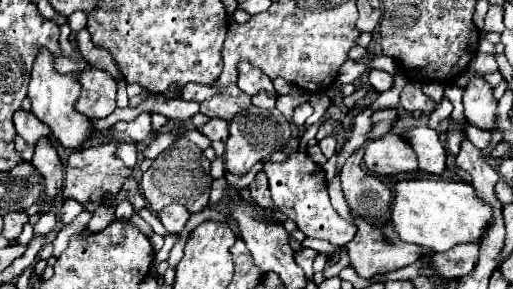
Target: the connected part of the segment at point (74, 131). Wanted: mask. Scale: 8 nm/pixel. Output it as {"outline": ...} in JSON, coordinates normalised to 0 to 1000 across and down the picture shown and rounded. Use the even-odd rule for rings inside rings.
{"outline":[[[78,170],[74,197],[66,204],[62,260],[58,260],[58,294],[55,294],[55,336],[62,349],[62,391],[97,433],[101,474],[113,481],[121,509],[148,516],[156,509],[179,460],[183,446],[175,439],[175,412],[152,391],[146,356],[158,322],[158,291],[152,280],[152,253],[113,253],[105,239],[105,190],[94,170]]]}

